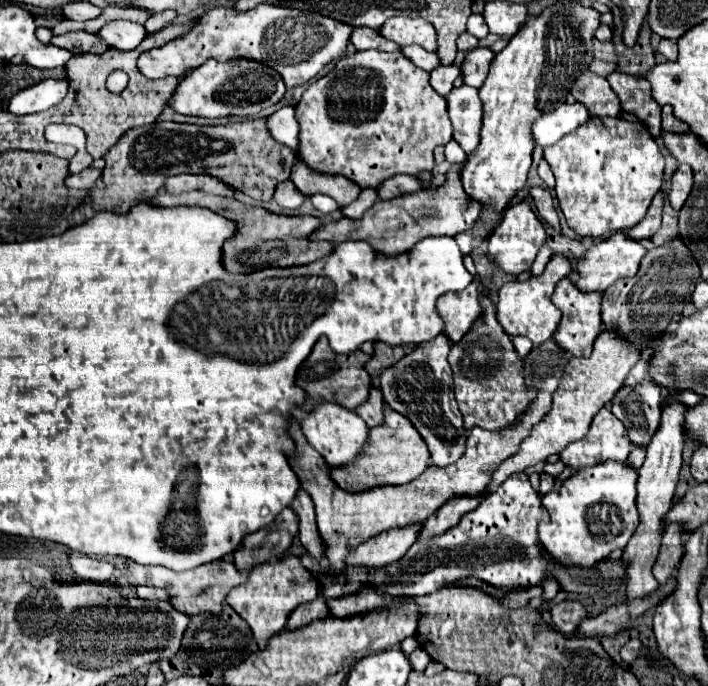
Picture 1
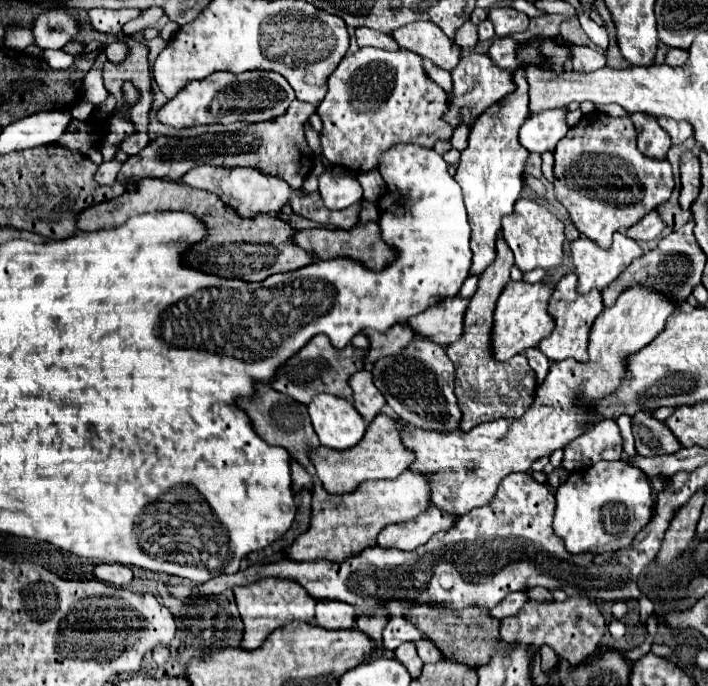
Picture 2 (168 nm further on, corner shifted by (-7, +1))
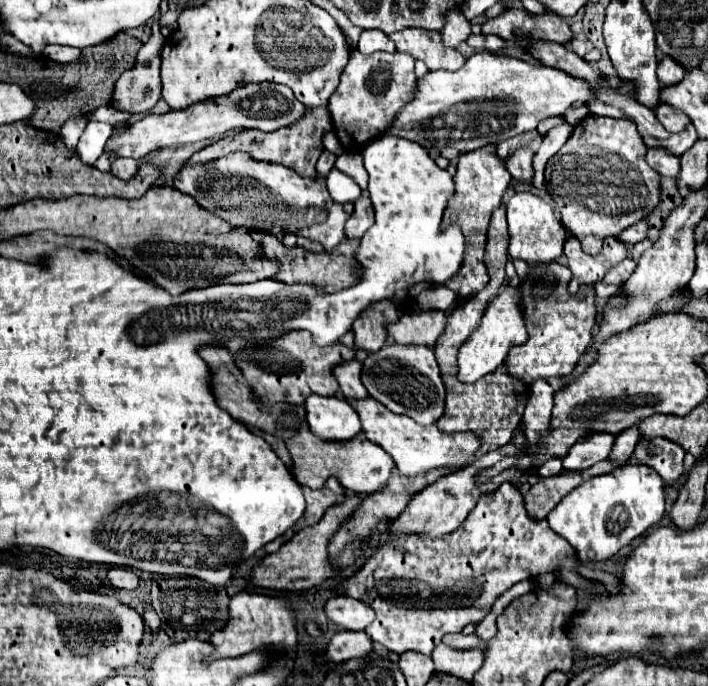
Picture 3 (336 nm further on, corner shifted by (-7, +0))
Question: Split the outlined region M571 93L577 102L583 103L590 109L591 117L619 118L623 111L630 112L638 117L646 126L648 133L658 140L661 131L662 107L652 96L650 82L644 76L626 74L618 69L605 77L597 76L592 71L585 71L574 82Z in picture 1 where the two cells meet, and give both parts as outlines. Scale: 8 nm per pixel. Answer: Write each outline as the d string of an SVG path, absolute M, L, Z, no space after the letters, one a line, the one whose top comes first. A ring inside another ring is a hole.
M618 69L605 77L610 83L611 90L619 98L623 111L638 117L646 126L648 133L658 140L661 131L662 107L652 96L652 88L647 78L626 74Z
M585 71L574 82L571 93L577 102L583 103L590 109L591 117L604 119L622 116L623 108L620 105L619 98L611 90L606 77L597 76L592 71Z

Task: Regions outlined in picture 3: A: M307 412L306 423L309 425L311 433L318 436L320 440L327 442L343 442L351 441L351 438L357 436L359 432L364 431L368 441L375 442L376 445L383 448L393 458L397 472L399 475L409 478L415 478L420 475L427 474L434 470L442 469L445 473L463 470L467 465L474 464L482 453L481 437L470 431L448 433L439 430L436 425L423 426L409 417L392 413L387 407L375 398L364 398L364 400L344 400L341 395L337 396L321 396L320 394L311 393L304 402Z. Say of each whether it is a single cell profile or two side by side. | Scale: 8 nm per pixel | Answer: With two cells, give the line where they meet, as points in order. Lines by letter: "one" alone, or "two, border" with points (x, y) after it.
A: two, border (350, 401), (350, 405), (358, 415), (362, 430)

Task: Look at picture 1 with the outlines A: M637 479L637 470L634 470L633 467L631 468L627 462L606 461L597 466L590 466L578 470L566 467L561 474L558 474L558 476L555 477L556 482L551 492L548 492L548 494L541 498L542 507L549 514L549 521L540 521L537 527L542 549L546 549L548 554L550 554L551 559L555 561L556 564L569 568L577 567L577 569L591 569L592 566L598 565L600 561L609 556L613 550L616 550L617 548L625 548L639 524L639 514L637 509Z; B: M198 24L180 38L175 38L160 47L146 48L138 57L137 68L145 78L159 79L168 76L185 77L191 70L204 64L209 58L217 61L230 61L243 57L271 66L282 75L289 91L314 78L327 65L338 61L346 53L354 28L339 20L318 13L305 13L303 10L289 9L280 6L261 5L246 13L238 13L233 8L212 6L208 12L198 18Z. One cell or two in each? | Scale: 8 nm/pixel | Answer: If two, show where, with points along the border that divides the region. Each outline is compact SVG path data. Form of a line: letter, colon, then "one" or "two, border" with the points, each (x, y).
A: one
B: one

